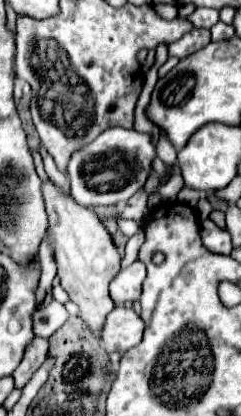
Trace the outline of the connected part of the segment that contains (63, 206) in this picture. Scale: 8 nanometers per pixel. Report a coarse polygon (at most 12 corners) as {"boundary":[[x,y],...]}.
{"boundary":[[43,184],[61,286],[93,332],[119,252],[89,208]]}

